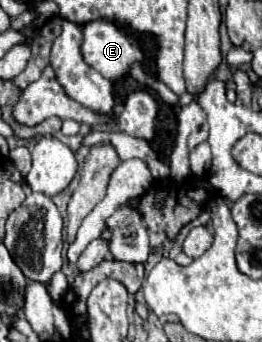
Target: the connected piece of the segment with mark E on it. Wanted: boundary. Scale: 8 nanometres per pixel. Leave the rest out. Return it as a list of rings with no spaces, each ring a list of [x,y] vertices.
[[[94,20],[94,22],[88,22],[84,26],[84,42],[82,42],[82,50],[84,50],[84,60],[100,70],[100,74],[104,74],[104,78],[108,78],[110,82],[118,82],[120,78],[128,76],[130,72],[130,66],[134,62],[142,62],[144,60],[144,52],[138,44],[138,40],[126,32],[122,26],[118,26],[116,22],[112,20]]]

